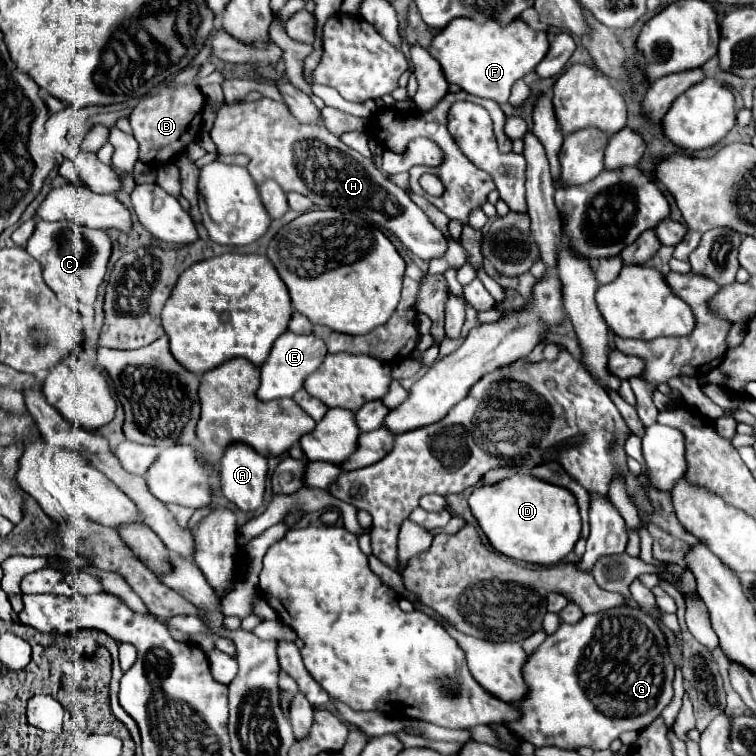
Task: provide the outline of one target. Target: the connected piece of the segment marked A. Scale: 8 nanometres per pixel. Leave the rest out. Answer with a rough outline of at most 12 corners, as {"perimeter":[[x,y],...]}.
{"perimeter":[[246,443],[220,461],[222,493],[242,511],[262,505],[268,461]]}

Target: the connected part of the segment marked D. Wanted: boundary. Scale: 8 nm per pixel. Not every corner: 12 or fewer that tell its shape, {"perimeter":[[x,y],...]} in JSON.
{"perimeter":[[532,475],[476,487],[490,545],[556,565],[580,539],[568,489]]}

